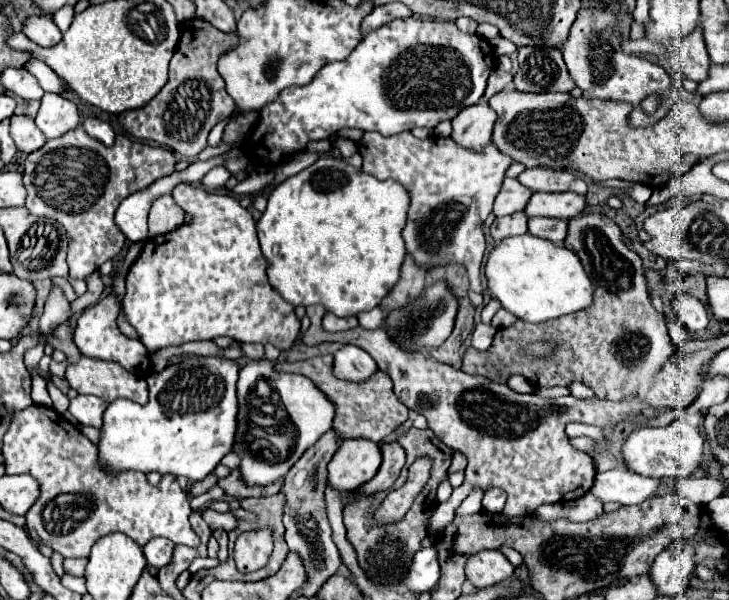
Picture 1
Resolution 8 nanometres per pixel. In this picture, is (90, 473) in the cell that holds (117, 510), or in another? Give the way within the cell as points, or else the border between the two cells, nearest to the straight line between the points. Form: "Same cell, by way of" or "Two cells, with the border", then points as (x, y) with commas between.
Same cell, by way of (104, 481)

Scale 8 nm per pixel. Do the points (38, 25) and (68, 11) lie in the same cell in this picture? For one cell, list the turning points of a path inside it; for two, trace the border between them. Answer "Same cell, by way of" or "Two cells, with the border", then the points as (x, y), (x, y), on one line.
Two cells, with the border (52, 15), (54, 22), (57, 23), (59, 29), (63, 33)

